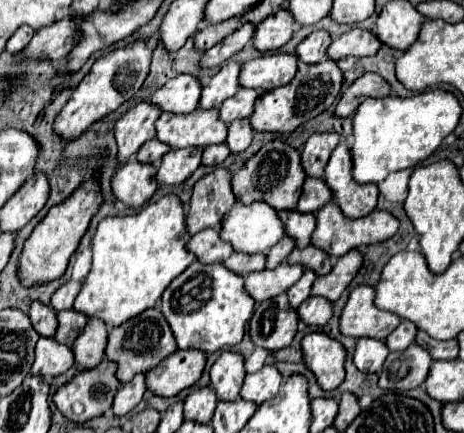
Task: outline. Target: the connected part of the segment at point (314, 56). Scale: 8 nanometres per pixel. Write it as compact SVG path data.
M314 31L310 37L306 37L298 47L296 47L296 57L302 63L314 65L326 59L326 49L330 45L330 35L326 31Z

